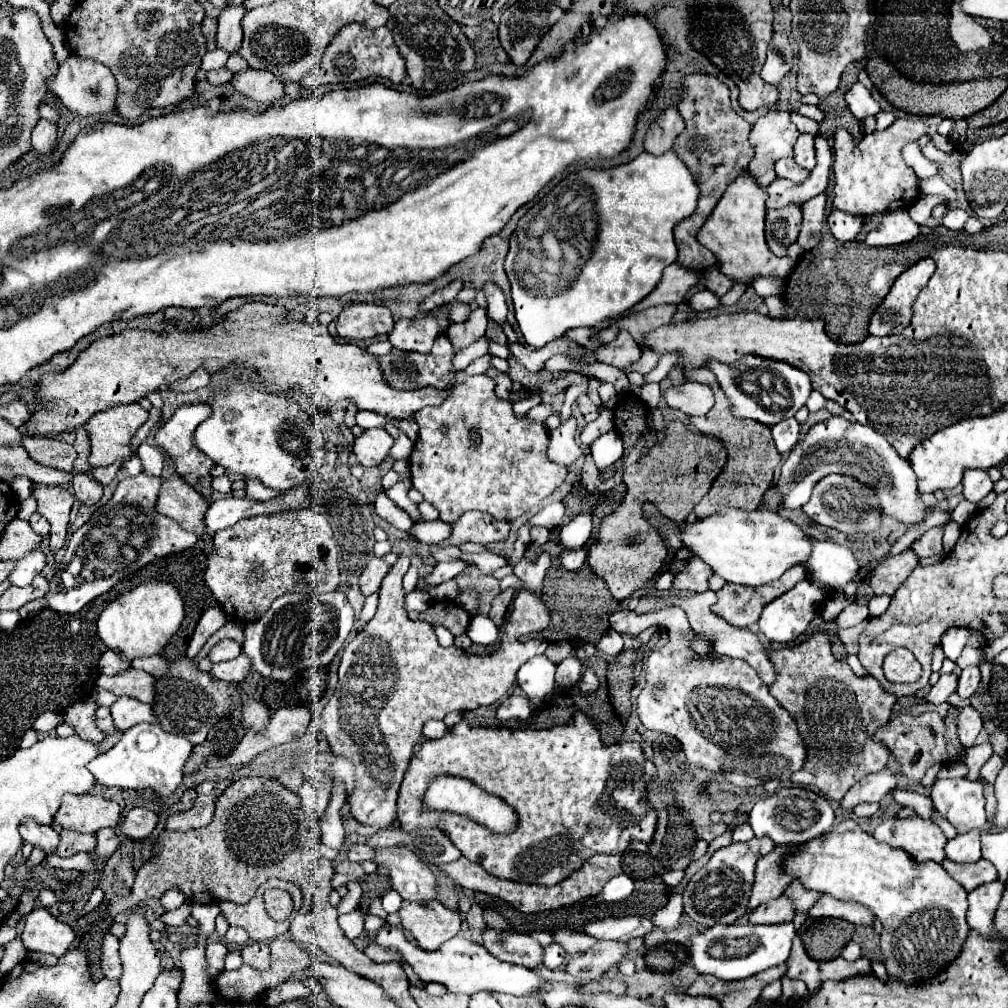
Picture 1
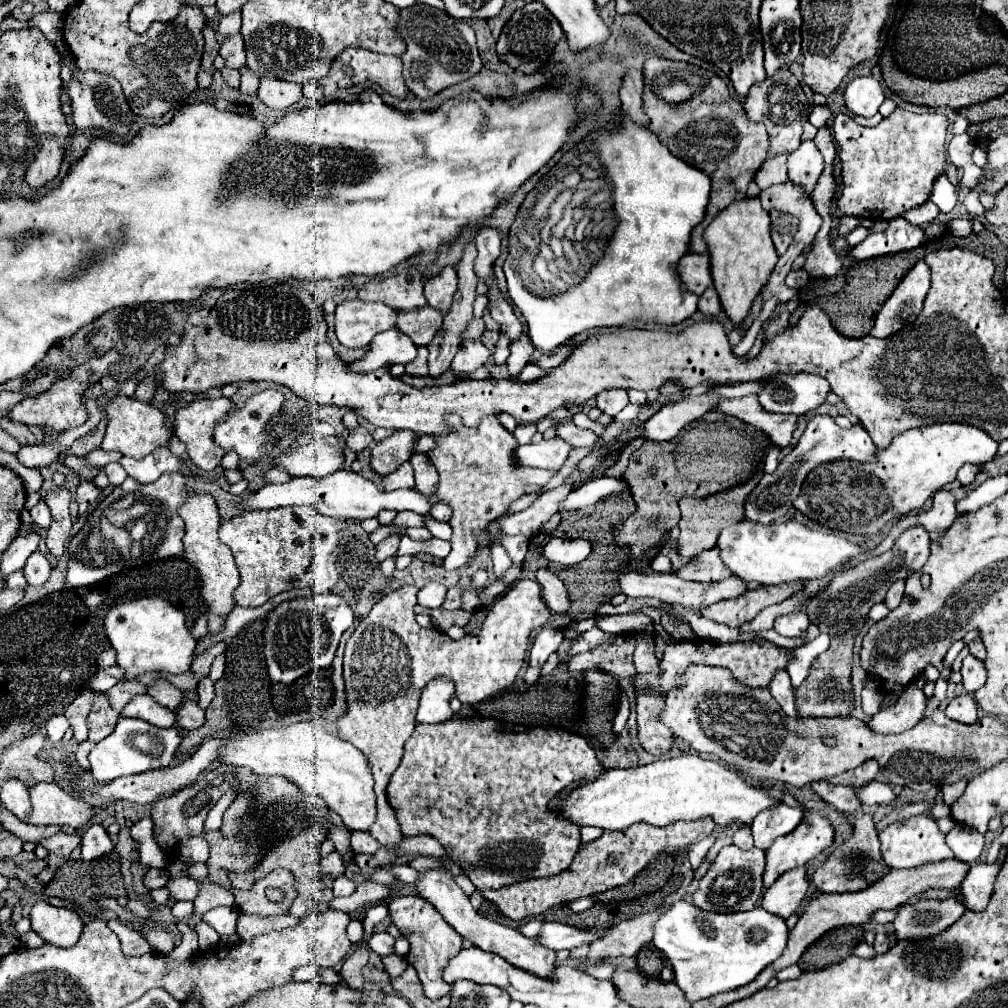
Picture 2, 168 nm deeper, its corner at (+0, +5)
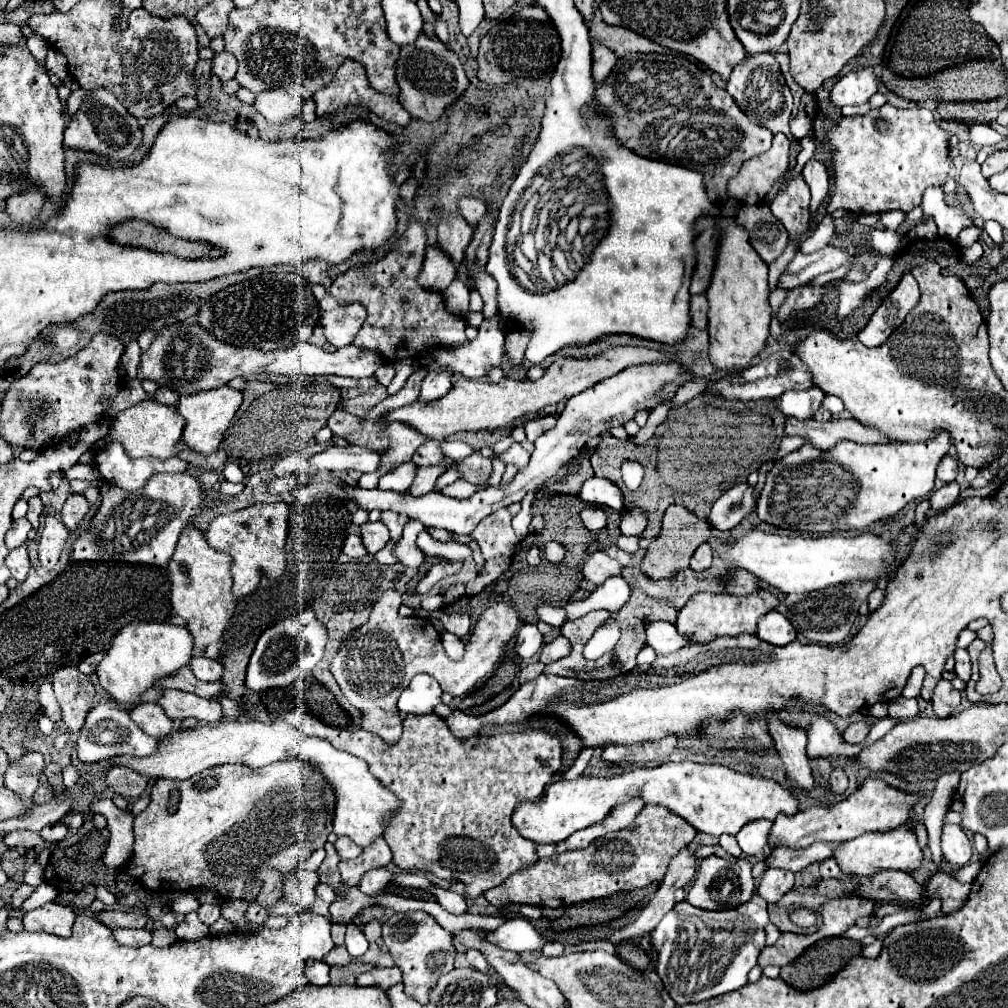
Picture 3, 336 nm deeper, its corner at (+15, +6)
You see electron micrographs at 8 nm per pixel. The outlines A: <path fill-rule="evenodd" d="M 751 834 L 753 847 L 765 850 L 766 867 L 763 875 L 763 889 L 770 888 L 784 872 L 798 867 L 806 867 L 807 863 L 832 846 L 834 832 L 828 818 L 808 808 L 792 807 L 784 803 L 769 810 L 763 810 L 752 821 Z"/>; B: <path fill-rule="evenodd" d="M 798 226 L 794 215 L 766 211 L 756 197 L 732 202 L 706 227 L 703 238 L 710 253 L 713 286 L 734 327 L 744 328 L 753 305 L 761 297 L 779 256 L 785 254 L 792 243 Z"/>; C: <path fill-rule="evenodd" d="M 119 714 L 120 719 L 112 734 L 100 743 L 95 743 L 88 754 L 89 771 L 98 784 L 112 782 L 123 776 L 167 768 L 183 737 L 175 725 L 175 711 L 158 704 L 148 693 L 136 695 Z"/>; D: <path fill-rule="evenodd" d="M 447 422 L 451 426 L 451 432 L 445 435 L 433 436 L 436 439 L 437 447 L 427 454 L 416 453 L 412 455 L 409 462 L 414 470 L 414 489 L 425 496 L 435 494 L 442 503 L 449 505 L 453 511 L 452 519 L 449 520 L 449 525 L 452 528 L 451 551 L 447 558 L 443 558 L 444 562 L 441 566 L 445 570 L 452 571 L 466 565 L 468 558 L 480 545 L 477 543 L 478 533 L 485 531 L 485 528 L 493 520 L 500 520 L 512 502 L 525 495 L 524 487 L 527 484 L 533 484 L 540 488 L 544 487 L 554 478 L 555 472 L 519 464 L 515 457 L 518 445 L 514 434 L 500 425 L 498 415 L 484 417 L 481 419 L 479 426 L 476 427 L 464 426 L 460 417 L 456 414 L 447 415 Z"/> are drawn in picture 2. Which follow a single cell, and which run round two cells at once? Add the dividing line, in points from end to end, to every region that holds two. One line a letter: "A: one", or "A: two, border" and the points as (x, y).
A: two, border (803, 808), (799, 823), (791, 831), (779, 836), (766, 851)
B: two, border (769, 211), (770, 237), (774, 249), (779, 255)
C: two, border (120, 717), (138, 717), (158, 727), (175, 726)
D: two, border (427, 454), (427, 458), (438, 474), (435, 493)

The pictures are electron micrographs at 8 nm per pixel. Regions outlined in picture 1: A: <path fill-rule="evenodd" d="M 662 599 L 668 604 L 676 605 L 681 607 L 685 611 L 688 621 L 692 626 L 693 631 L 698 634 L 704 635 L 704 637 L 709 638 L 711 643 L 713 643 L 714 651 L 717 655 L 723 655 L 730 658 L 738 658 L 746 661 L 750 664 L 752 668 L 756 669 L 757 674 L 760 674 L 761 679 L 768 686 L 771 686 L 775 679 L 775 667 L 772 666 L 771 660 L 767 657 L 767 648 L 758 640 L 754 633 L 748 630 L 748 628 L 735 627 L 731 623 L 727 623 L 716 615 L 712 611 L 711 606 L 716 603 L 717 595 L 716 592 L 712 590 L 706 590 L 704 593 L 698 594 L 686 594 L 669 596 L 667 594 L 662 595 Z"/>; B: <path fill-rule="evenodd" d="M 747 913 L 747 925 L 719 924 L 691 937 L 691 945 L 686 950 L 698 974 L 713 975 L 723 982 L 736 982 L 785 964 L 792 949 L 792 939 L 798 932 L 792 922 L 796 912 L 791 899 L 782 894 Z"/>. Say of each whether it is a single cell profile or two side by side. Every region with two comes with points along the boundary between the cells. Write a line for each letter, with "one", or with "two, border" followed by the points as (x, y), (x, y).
A: one
B: two, border (791, 922), (780, 922), (778, 924), (748, 923)

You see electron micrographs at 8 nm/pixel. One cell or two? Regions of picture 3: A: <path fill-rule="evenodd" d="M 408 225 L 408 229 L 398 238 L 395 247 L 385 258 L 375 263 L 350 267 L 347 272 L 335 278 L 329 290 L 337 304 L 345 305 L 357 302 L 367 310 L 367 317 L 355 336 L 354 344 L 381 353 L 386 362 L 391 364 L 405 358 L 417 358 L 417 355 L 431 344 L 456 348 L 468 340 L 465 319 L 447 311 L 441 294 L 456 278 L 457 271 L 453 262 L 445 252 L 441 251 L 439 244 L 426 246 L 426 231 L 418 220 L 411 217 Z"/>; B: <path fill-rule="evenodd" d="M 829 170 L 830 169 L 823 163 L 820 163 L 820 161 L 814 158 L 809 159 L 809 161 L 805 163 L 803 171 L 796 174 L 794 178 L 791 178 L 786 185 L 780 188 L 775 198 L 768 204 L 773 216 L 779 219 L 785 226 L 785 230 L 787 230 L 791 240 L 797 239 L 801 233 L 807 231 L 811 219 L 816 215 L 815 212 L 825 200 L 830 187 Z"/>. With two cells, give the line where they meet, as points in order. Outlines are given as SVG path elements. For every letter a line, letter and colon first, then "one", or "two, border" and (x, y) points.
A: two, border (426, 246), (416, 281), (426, 291), (440, 293)
B: two, border (802, 172), (804, 183), (809, 189), (808, 211), (812, 217)

